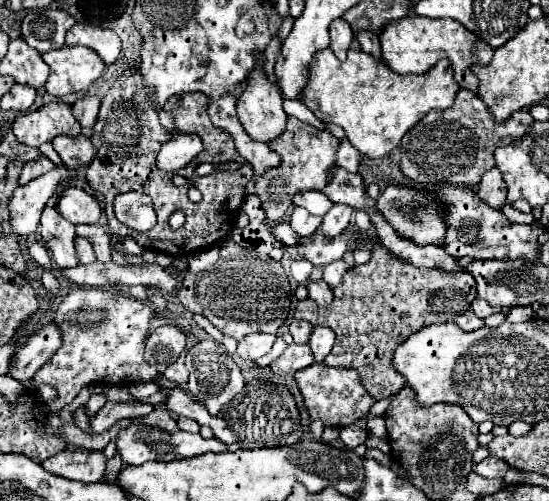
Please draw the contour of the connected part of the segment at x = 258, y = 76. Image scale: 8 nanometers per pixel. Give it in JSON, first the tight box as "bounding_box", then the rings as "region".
{"bounding_box":[239,54,287,144],"region":[[[259,54],[259,66],[255,66],[255,74],[243,98],[239,98],[239,120],[253,140],[271,144],[283,134],[287,114],[281,106],[283,96],[279,88],[265,82],[267,78],[263,78],[261,66],[263,56]]]}

